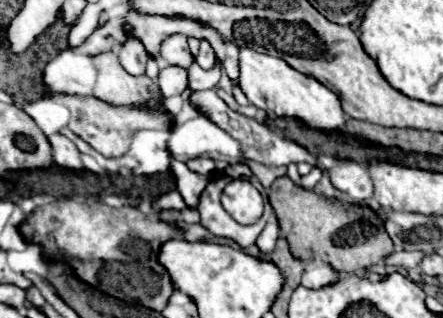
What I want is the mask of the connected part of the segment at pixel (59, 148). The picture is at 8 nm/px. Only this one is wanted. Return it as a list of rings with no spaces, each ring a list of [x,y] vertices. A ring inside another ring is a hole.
[[[50,135],[48,137],[50,145],[52,145],[52,161],[60,167],[66,169],[80,169],[82,161],[80,161],[80,151],[76,149],[76,145],[64,137],[64,135]]]

